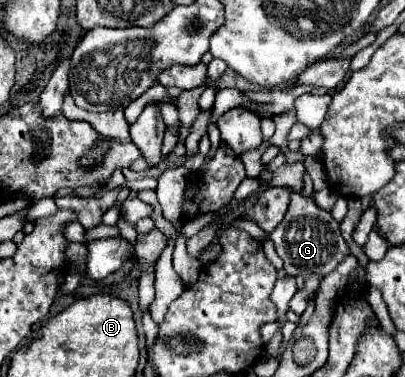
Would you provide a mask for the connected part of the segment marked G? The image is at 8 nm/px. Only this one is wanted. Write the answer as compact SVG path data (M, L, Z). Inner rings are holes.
M296 192L292 194L284 220L270 234L270 240L274 242L278 256L284 260L284 270L290 278L310 278L312 274L326 276L350 254L348 244L340 236L338 222L332 218L332 214L316 206L312 198L306 198Z

